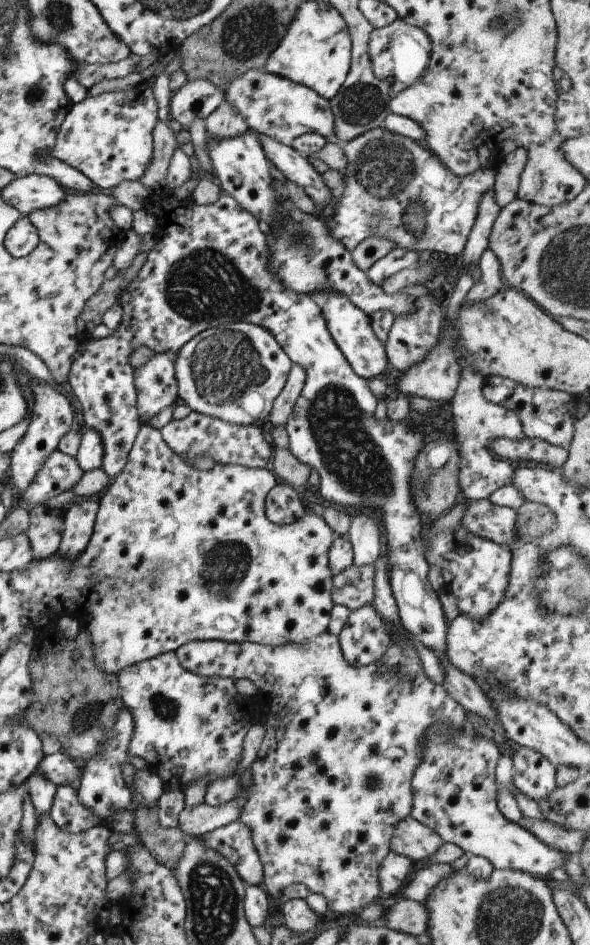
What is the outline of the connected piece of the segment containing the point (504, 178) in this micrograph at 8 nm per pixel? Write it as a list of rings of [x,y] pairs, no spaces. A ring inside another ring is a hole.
[[[506,140],[500,152],[504,158],[493,188],[494,200],[503,207],[518,198],[520,174],[526,166],[528,157],[523,147],[514,140]]]

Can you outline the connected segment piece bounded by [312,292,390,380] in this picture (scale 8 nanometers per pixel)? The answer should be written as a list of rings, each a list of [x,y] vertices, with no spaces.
[[[316,292],[312,296],[322,308],[322,316],[324,316],[326,324],[328,324],[328,330],[330,330],[334,342],[336,342],[342,354],[348,360],[352,370],[360,378],[365,378],[366,380],[373,379],[375,376],[380,376],[380,374],[386,372],[386,368],[390,367],[390,365],[386,356],[385,342],[376,338],[372,326],[370,326],[372,324],[370,315],[354,306],[340,292]]]

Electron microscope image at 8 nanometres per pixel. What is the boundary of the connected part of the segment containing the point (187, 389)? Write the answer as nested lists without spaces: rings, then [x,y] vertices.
[[[246,321],[209,328],[194,336],[176,355],[179,402],[238,426],[252,425],[270,414],[293,365],[268,328]]]

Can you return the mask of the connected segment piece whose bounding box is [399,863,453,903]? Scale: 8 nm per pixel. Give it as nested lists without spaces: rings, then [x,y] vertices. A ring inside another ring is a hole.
[[[433,864],[416,872],[414,879],[403,886],[399,895],[408,900],[420,901],[421,903],[432,894],[438,882],[442,882],[453,872],[450,864]]]

